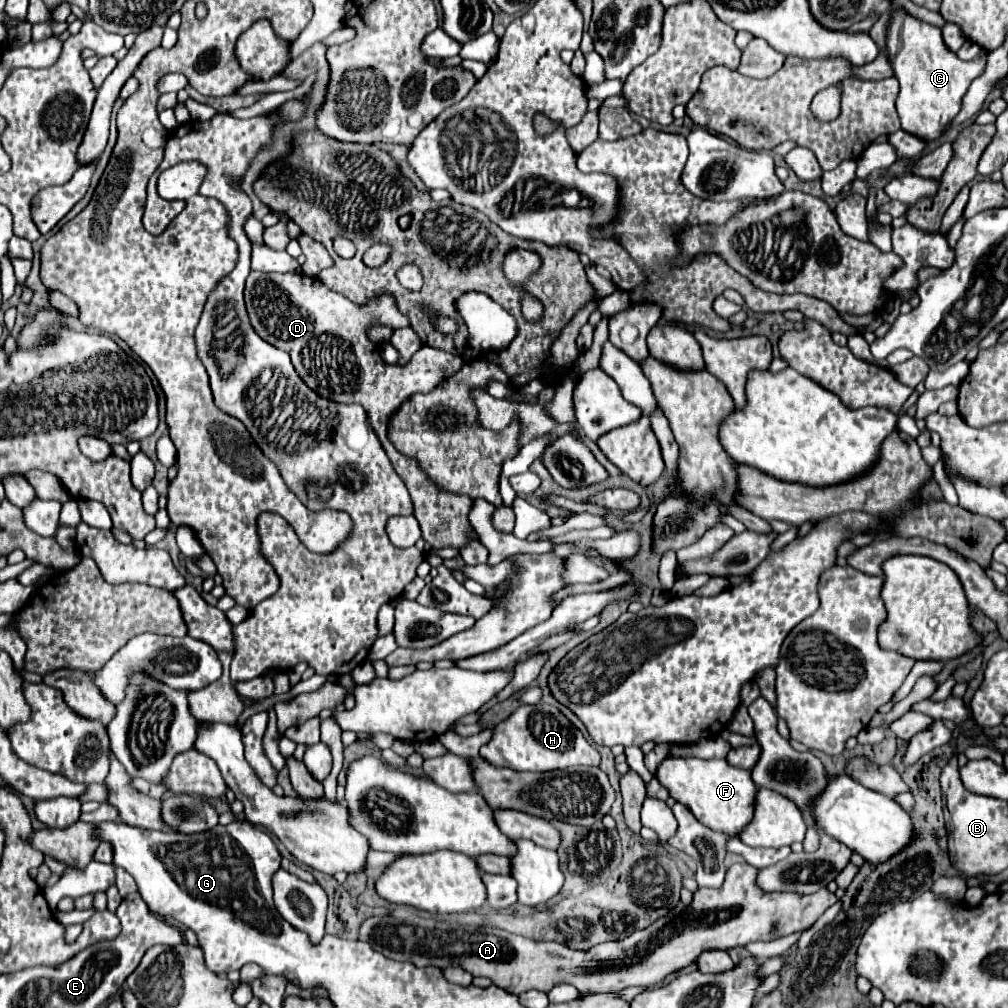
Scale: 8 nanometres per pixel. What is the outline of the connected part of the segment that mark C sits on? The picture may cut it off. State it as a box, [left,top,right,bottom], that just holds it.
[886,11,986,141]

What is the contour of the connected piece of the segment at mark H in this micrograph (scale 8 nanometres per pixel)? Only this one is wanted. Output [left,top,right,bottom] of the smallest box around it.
[480,703,600,773]

